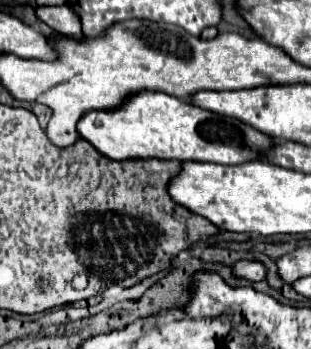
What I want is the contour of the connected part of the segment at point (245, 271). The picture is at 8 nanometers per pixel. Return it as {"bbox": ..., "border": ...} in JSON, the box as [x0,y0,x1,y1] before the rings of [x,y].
{"bbox":[233,261,265,281],"border":[[[239,261],[233,265],[233,275],[247,279],[247,281],[263,281],[265,279],[265,267],[257,261]]]}

